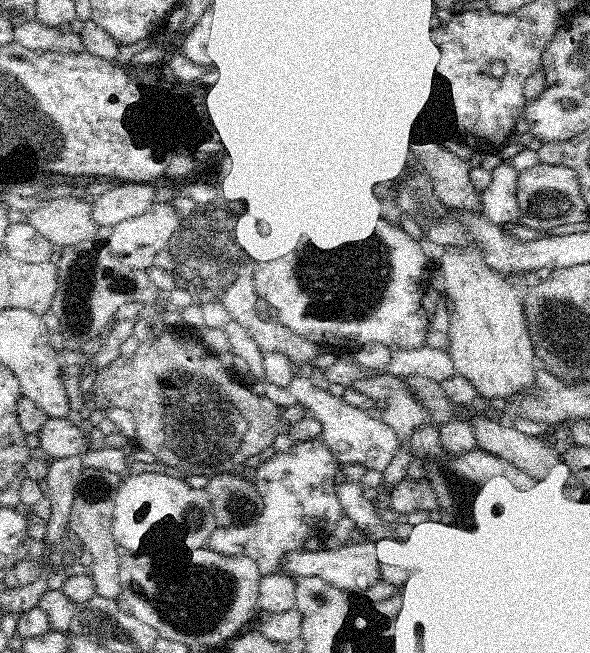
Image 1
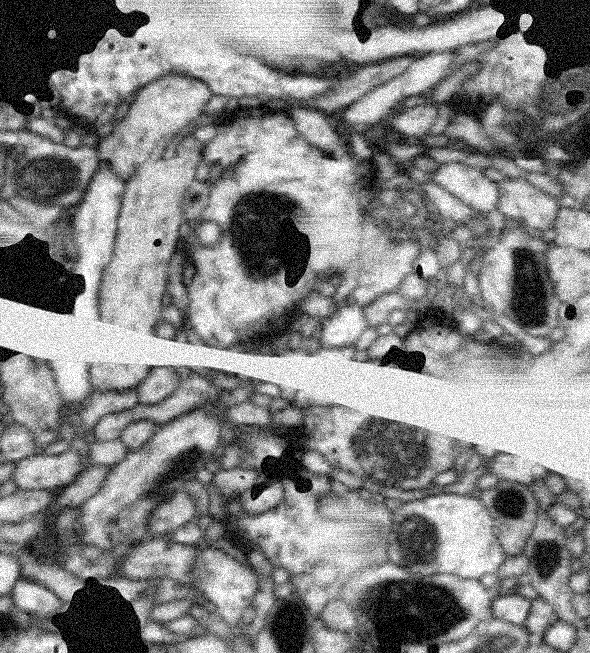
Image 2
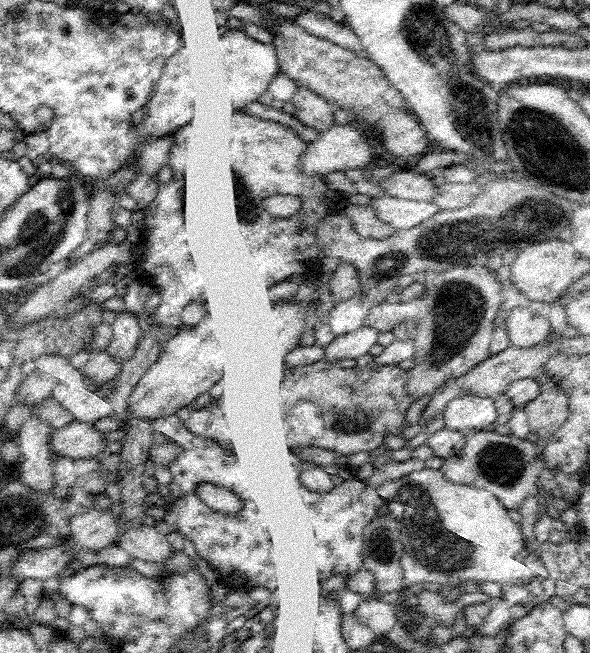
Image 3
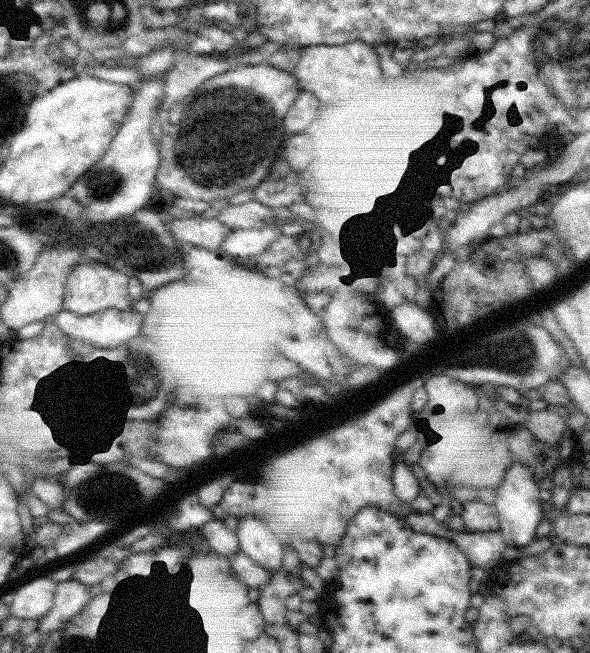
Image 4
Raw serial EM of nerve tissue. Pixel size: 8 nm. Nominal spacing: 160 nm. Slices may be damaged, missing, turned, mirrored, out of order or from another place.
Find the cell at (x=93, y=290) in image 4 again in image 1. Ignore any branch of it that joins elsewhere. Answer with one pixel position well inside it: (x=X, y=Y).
(x=11, y=284)

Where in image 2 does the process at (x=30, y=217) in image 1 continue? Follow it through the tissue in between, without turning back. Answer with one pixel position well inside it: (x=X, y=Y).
(x=519, y=200)

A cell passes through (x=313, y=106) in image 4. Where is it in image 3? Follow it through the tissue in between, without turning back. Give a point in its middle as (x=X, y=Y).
(x=314, y=112)

